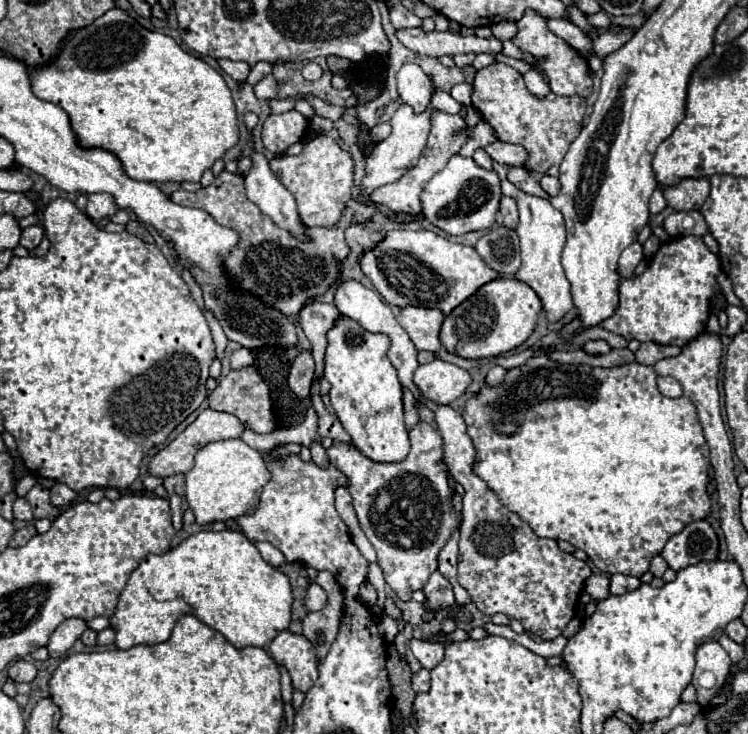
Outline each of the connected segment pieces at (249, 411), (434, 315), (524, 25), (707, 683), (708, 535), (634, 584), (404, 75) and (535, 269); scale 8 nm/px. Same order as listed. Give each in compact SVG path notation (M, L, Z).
M254 366L230 370L228 376L218 380L218 386L214 388L214 392L210 392L208 400L210 400L210 408L238 416L250 430L254 430L258 434L266 434L276 428L276 418L272 414L272 398L270 398L268 384L254 372Z
M406 306L398 322L408 332L410 340L418 350L430 350L436 352L442 348L440 344L440 326L444 322L444 314L436 308L418 308L418 306Z
M526 10L524 16L516 22L518 26L518 34L512 38L512 44L516 44L522 52L528 52L530 56L534 56L534 68L540 68L546 78L548 78L548 86L554 94L558 96L582 96L588 98L592 94L592 74L590 74L590 66L588 60L584 56L578 54L578 50L574 50L566 40L562 40L560 36L552 34L546 26L546 18L542 18L536 10Z
M704 642L696 650L696 668L692 684L698 692L700 706L706 706L724 686L730 668L730 658L718 642Z
M706 520L688 524L682 532L674 534L662 550L662 558L672 570L682 570L702 560L716 560L716 556L718 536Z
M612 574L610 576L610 594L626 594L628 590L638 588L642 582L634 576L622 576L622 574Z
M408 62L398 70L398 94L402 102L410 104L416 112L422 112L422 108L426 108L432 96L432 88L434 86L430 78L418 64Z
M502 180L502 194L510 196L518 204L520 224L516 228L516 234L520 238L520 256L522 264L518 272L514 274L518 280L526 282L542 300L542 306L546 310L546 316L550 322L558 322L574 304L570 296L570 282L564 274L564 268L560 264L562 248L566 244L566 230L564 230L564 218L562 214L550 204L548 198L538 198L522 192L512 182Z

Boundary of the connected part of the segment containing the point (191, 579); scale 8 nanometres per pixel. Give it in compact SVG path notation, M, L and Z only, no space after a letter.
M202 530L166 554L148 554L132 572L126 588L120 594L110 626L116 630L116 646L126 650L136 644L160 644L170 638L176 620L184 614L196 616L200 622L222 632L226 640L242 650L246 646L268 646L282 630L288 630L292 588L286 574L262 560L256 546L238 530Z

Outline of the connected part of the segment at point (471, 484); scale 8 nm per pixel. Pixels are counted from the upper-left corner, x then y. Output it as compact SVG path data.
M422 398L434 412L436 426L444 438L444 462L456 482L466 490L462 524L460 524L460 556L458 556L458 582L466 588L472 602L486 616L496 612L524 624L526 632L552 640L562 634L574 616L574 608L586 578L592 574L588 564L562 552L550 538L540 538L532 528L514 512L510 512L488 484L476 476L476 450L466 432L460 412L452 406L442 406Z

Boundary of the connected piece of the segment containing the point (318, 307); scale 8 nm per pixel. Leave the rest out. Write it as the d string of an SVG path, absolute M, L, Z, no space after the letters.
M310 300L302 306L298 312L298 322L306 334L306 338L312 344L312 356L314 356L314 380L322 378L322 360L326 350L326 332L334 326L334 320L340 316L338 308L334 304L324 304L318 300Z

